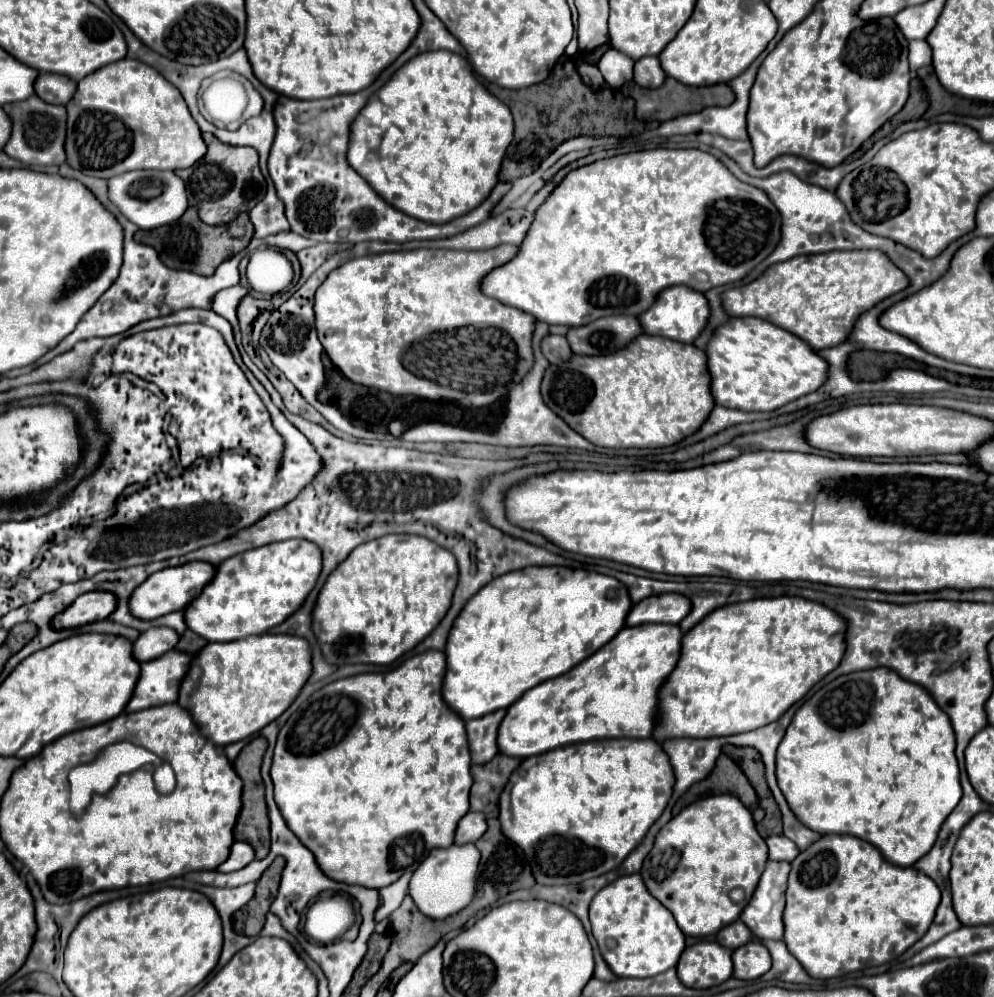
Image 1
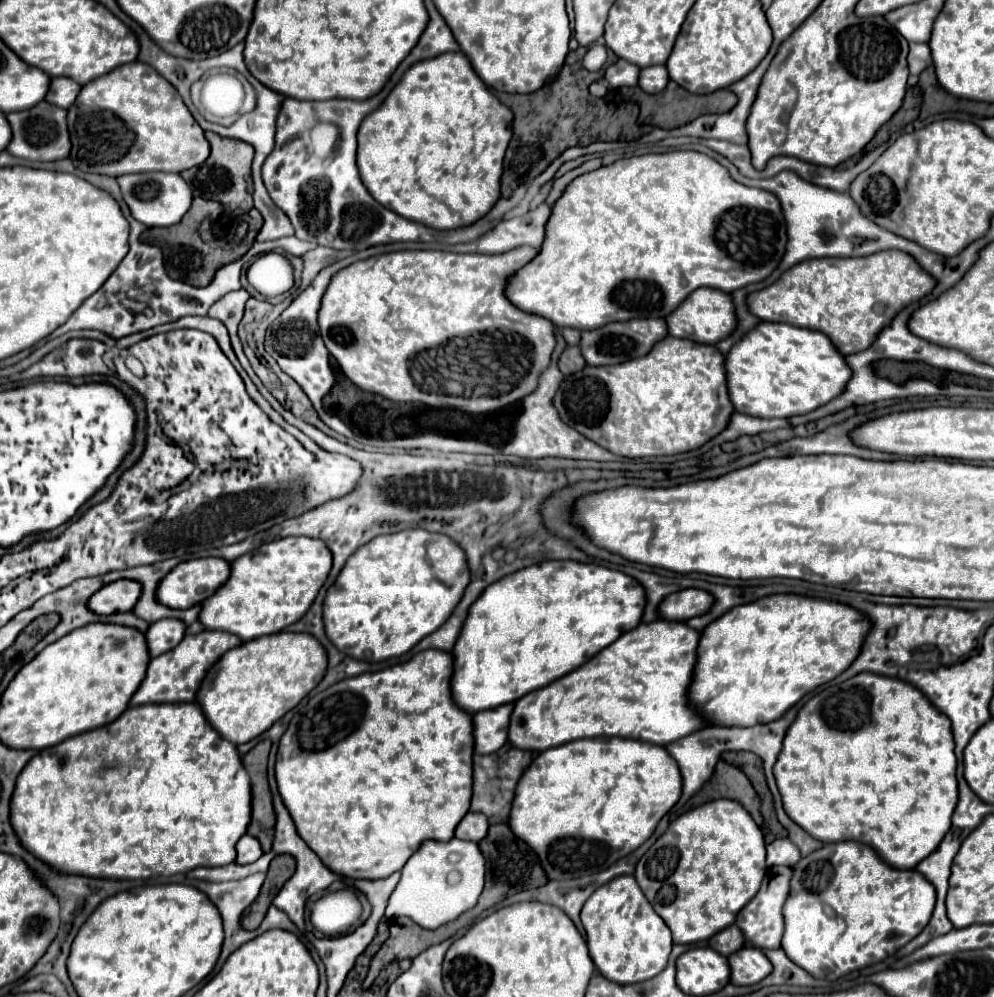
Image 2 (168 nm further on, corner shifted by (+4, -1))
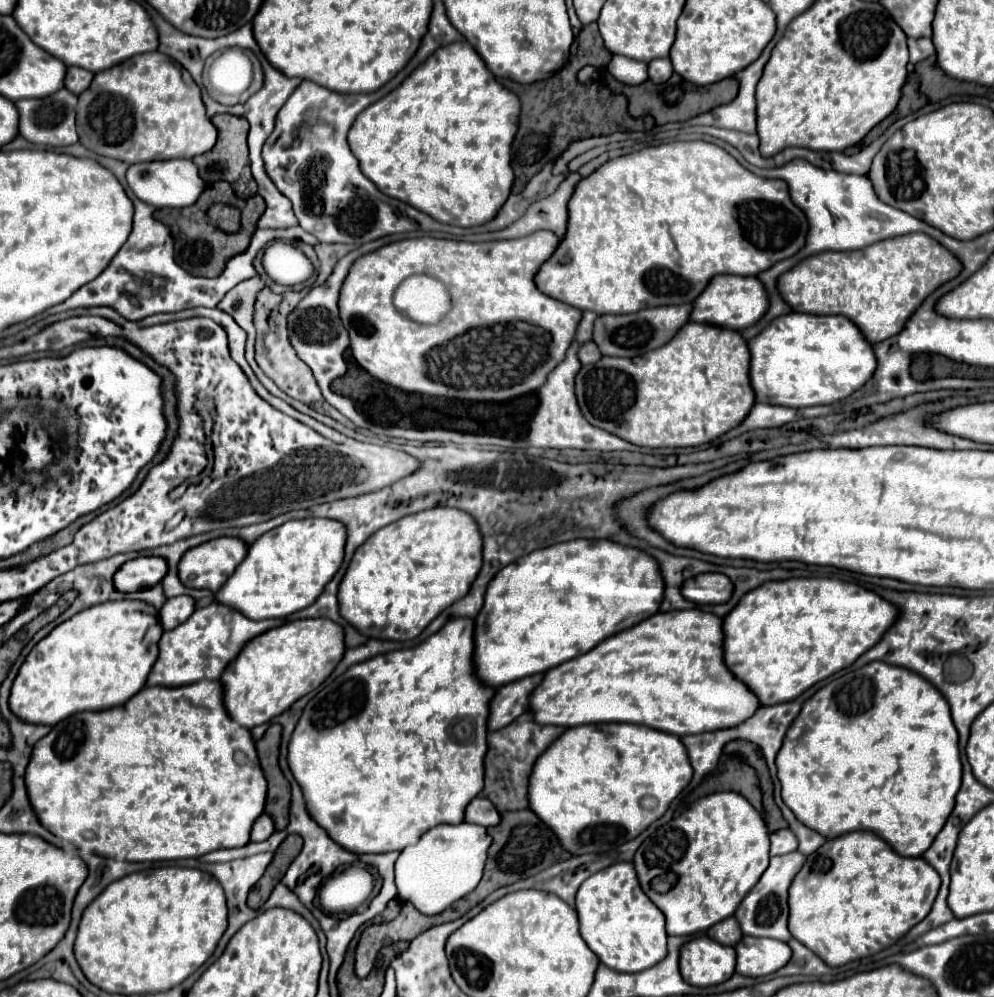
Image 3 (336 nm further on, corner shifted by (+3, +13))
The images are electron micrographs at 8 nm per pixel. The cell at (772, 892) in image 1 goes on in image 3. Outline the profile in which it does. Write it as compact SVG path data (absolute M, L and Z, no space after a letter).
M793 851L789 855L779 855L779 857L771 857L769 867L765 869L765 873L761 875L759 883L745 895L745 899L741 901L741 905L735 911L735 919L739 921L741 929L745 935L753 935L753 937L771 937L771 939L779 939L779 941L789 941L791 933L787 929L787 889L793 881L793 877L797 875L797 871L803 867L805 855L799 851Z

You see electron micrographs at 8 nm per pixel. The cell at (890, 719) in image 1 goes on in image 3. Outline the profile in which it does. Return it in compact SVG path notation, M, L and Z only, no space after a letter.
M873 661L861 669L847 671L845 675L833 679L831 683L821 687L813 697L809 697L803 703L801 713L789 727L783 747L777 753L777 777L781 781L781 797L801 823L809 825L811 829L815 829L817 833L821 833L827 839L839 837L849 831L865 829L865 831L873 831L881 839L885 839L891 845L891 849L895 853L899 853L901 857L919 857L931 847L933 839L943 829L947 817L951 815L951 811L955 807L955 795L961 787L961 761L959 761L957 741L959 741L959 735L957 735L957 729L955 729L951 713L949 713L949 703L945 701L945 697L941 697L941 693L933 685L929 685L929 681L925 681L919 673L913 673L905 667L889 665L883 661Z

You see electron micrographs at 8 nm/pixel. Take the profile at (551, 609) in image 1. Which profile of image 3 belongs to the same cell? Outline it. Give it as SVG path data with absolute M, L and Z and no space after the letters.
M575 539L537 549L521 561L501 569L485 591L485 605L475 617L473 667L485 687L501 687L533 673L545 673L585 651L603 639L637 625L655 615L663 599L663 579L653 557L639 549L623 547L607 539Z

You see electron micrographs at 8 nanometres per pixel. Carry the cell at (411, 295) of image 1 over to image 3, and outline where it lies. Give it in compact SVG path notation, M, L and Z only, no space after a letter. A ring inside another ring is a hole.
M535 231L535 233L531 233L531 235L527 235L527 237L521 237L521 239L511 239L511 241L487 241L487 243L467 243L467 241L453 241L453 239L435 239L435 237L417 237L417 239L403 239L403 241L393 241L393 243L389 243L389 245L385 245L385 247L381 247L381 249L377 249L377 251L373 251L373 253L367 253L365 257L359 257L359 261L357 263L353 263L351 265L351 269L349 269L349 273L347 273L347 277L345 277L345 281L343 281L343 285L341 285L341 301L339 301L339 309L341 309L341 323L345 325L345 329L347 329L347 333L349 333L349 349L351 349L351 353L353 353L353 357L355 357L355 361L369 373L369 375L373 375L375 379L379 379L379 381L383 381L383 383L387 383L387 385L393 385L393 387L397 387L397 389L401 389L401 391L407 391L407 393L418 393L421 395L433 395L433 397L449 397L449 399L467 399L467 401L507 401L507 399L513 399L513 397L519 397L519 395L525 395L525 393L529 393L529 391L535 391L535 389L539 389L543 383L545 383L545 379L547 379L547 373L549 371L553 371L555 367L557 367L557 363L565 357L565 351L567 351L567 347L569 347L569 343L573 341L573 337L575 337L575 329L577 329L577 323L579 323L579 319L581 319L581 311L579 309L573 309L573 307L569 307L569 305L565 305L565 303L561 303L561 301L555 301L555 299L551 299L551 297L547 297L547 295L543 295L537 287L535 287L535 283L533 283L533 277L535 277L535 273L537 273L537 269L541 267L541 263L547 259L547 257L551 257L551 253L555 251L555 247L559 245L559 239L553 235L553 233L549 233L549 231ZM393 289L397 289L395 291L395 307L399 309L399 311L403 311L409 319L413 319L413 321L409 321L407 317L401 317L401 313L397 313L397 309L393 309Z

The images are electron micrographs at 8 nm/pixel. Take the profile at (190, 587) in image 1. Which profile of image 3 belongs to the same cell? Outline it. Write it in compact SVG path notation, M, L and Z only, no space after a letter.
M219 537L189 549L179 561L179 579L185 587L217 593L235 567L245 559L247 543L235 537Z

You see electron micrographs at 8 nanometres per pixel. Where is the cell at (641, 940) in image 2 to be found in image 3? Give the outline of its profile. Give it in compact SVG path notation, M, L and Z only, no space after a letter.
M613 863L583 881L577 893L577 913L581 937L609 969L637 973L653 967L667 955L665 915L645 897L633 863Z

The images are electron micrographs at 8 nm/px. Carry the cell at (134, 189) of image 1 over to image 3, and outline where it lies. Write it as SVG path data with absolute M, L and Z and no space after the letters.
M167 159L167 161L145 161L129 165L127 183L133 193L147 205L153 207L187 207L197 201L205 183L197 173L197 165L191 159Z

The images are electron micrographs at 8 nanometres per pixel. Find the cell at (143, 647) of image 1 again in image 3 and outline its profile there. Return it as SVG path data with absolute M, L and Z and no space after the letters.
M187 595L181 597L171 597L163 603L163 607L159 609L159 619L165 631L175 629L177 625L181 625L183 621L189 619L189 615L195 611L195 601Z

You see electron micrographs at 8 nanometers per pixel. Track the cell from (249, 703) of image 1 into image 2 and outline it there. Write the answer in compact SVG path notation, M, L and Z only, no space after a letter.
M274 633L268 637L258 637L242 643L240 647L230 649L206 675L196 695L196 701L202 705L208 723L230 743L240 745L268 731L280 717L294 709L324 677L328 667L326 649L314 635L308 633Z

